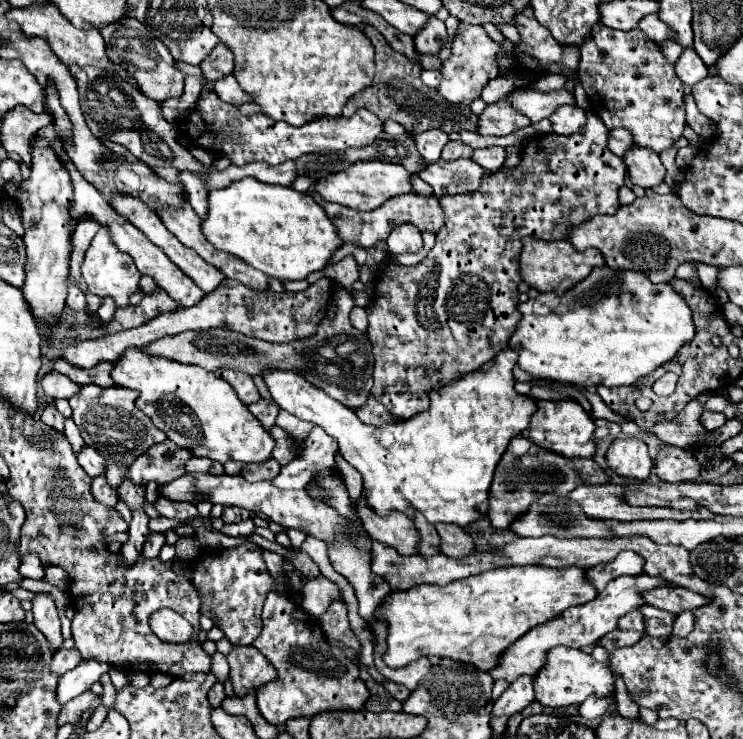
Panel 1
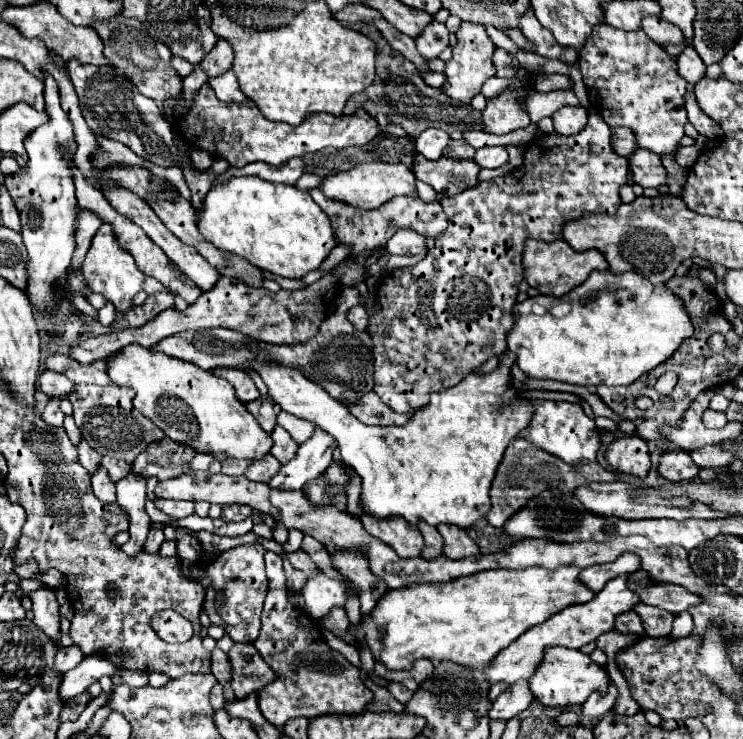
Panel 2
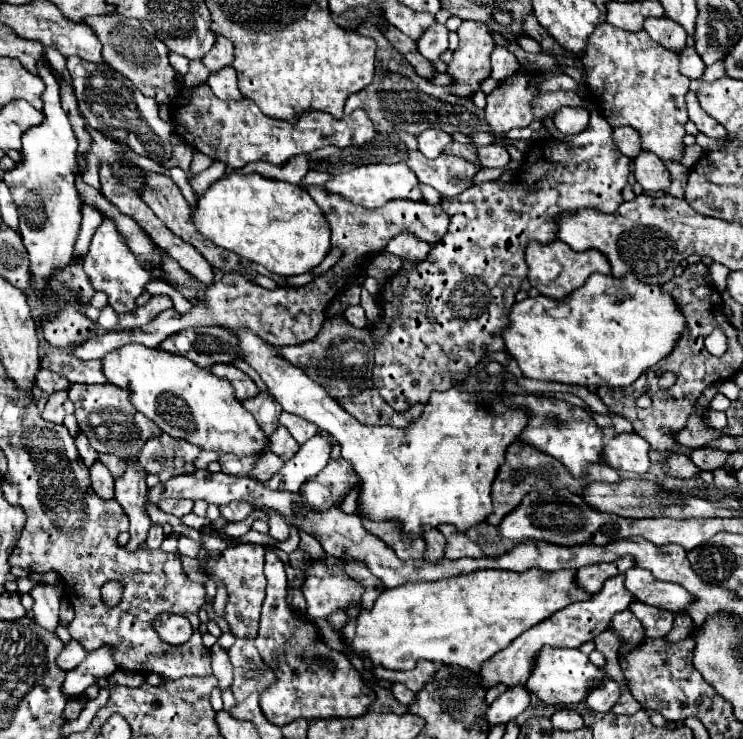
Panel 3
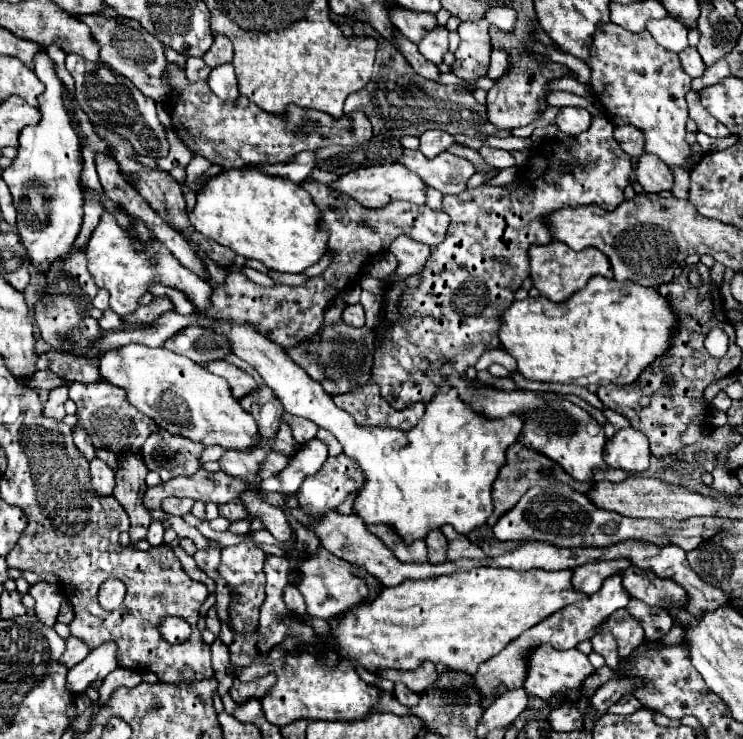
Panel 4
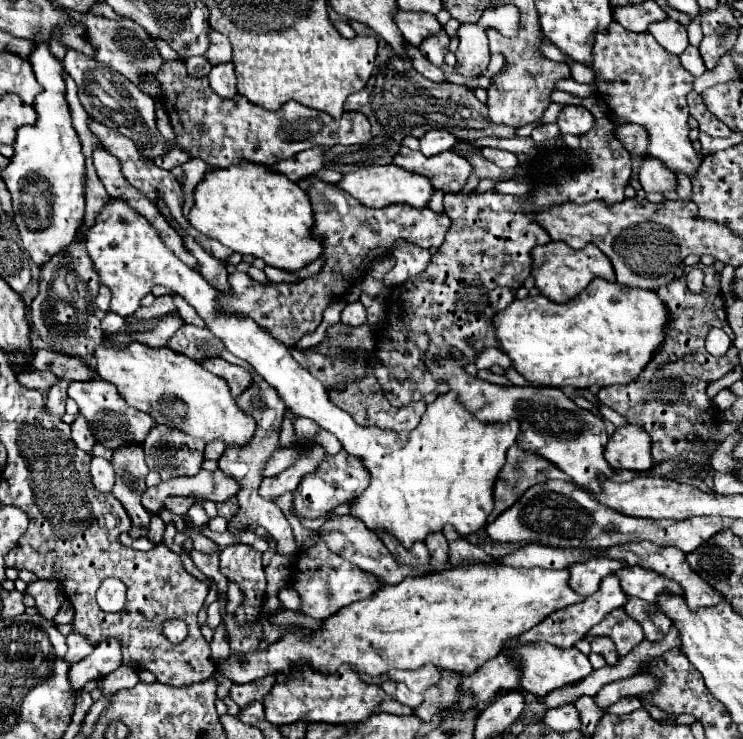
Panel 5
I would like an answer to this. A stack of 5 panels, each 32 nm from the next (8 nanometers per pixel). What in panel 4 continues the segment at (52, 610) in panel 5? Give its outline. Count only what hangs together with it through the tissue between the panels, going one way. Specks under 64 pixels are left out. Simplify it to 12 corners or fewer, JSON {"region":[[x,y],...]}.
{"region":[[32,584],[36,618],[52,628],[64,600],[62,584]]}

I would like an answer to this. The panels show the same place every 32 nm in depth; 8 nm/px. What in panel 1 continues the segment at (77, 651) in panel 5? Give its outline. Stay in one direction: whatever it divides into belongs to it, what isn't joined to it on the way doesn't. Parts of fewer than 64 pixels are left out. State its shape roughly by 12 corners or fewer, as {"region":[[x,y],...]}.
{"region":[[62,648],[52,656],[52,674],[62,676],[80,664],[80,652]]}

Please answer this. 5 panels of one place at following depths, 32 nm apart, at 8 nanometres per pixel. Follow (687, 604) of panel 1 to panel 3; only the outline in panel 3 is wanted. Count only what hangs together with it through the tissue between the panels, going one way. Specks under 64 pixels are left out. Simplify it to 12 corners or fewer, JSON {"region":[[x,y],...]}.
{"region":[[648,570],[626,572],[626,588],[644,604],[684,612],[694,596]]}

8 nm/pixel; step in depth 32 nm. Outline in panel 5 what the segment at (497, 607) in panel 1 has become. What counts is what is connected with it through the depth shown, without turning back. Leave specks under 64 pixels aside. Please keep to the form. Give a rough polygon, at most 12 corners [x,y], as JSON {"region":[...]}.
{"region":[[568,570],[406,578],[266,650],[234,684],[350,664],[472,674],[580,602]]}

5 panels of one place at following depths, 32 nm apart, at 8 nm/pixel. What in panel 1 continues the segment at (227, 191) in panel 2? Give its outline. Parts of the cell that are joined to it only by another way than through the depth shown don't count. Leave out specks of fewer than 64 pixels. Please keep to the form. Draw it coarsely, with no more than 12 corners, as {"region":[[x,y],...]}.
{"region":[[242,178],[208,196],[204,236],[278,280],[344,244],[310,194]]}

